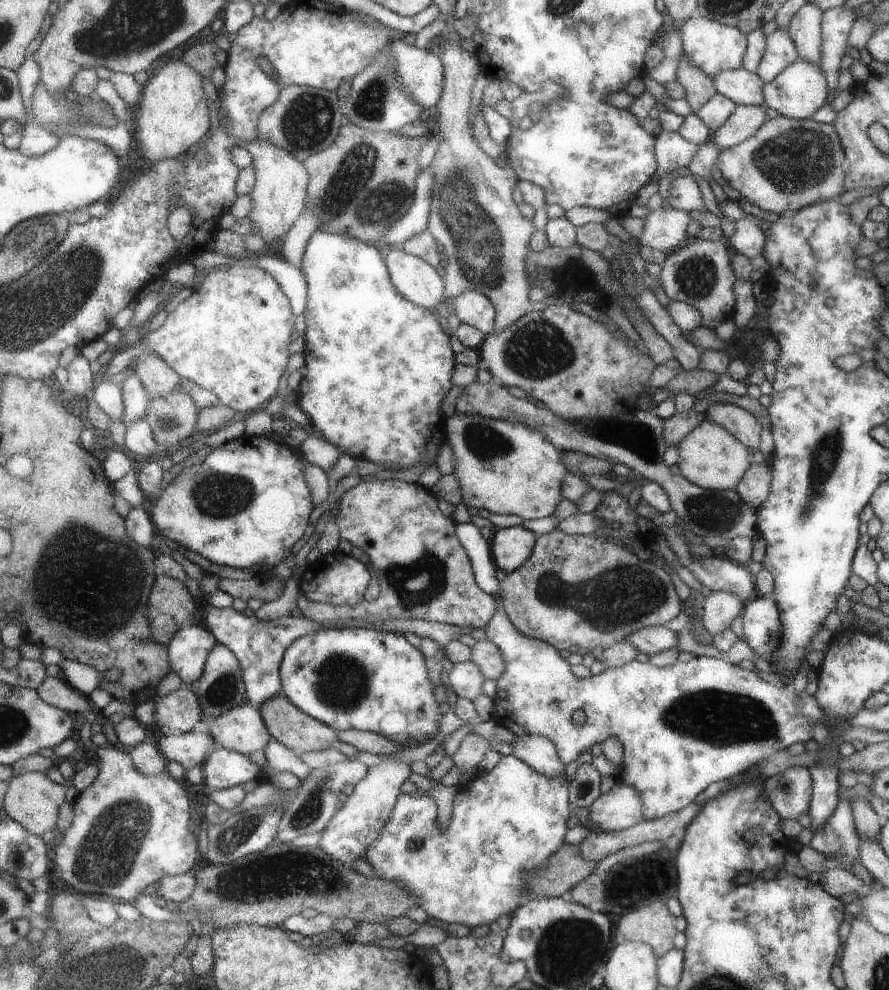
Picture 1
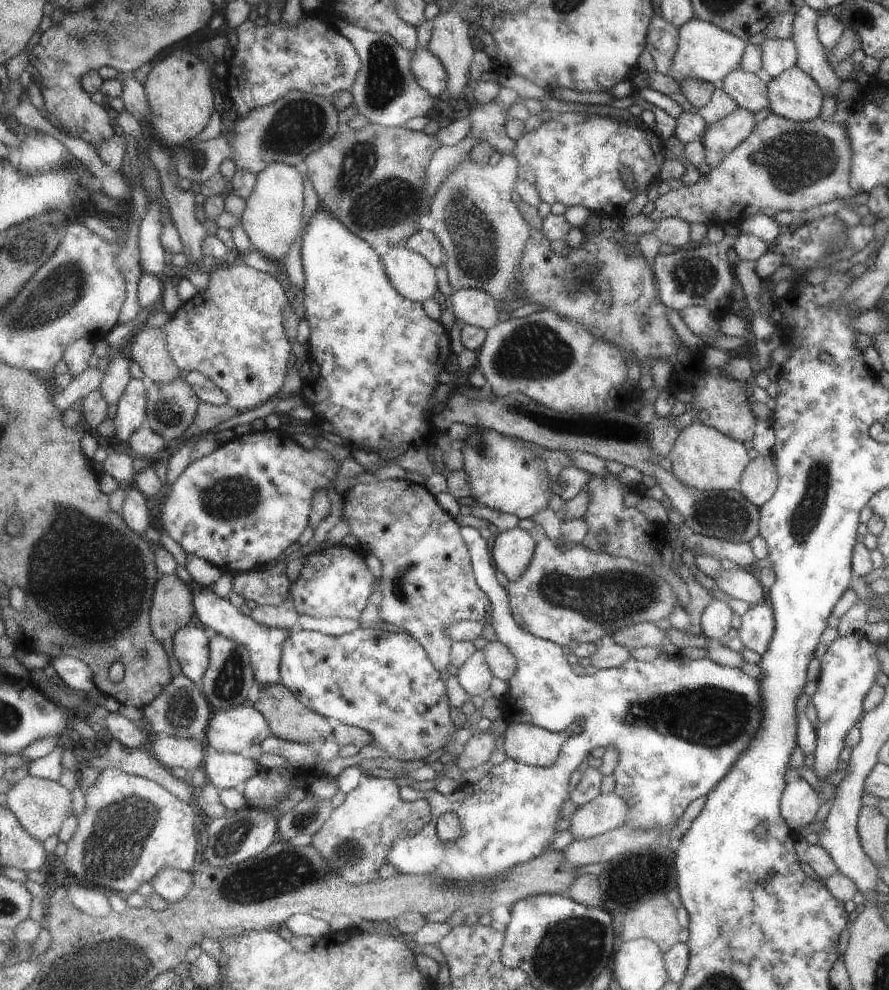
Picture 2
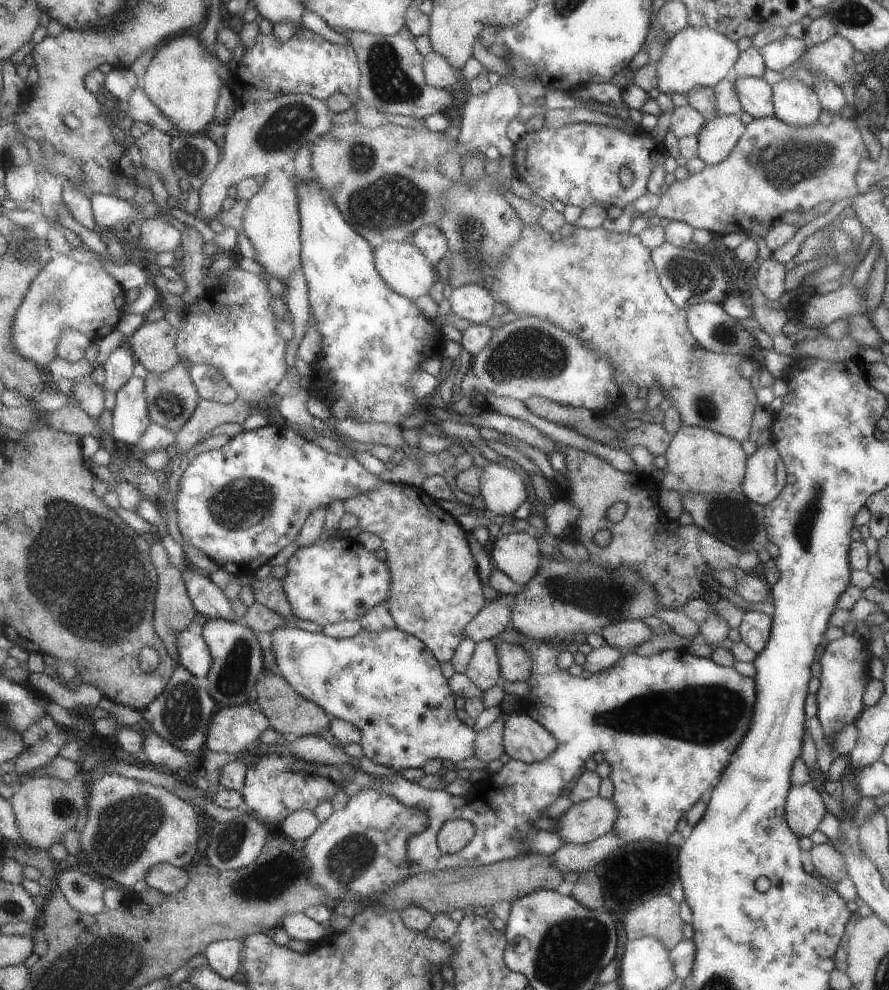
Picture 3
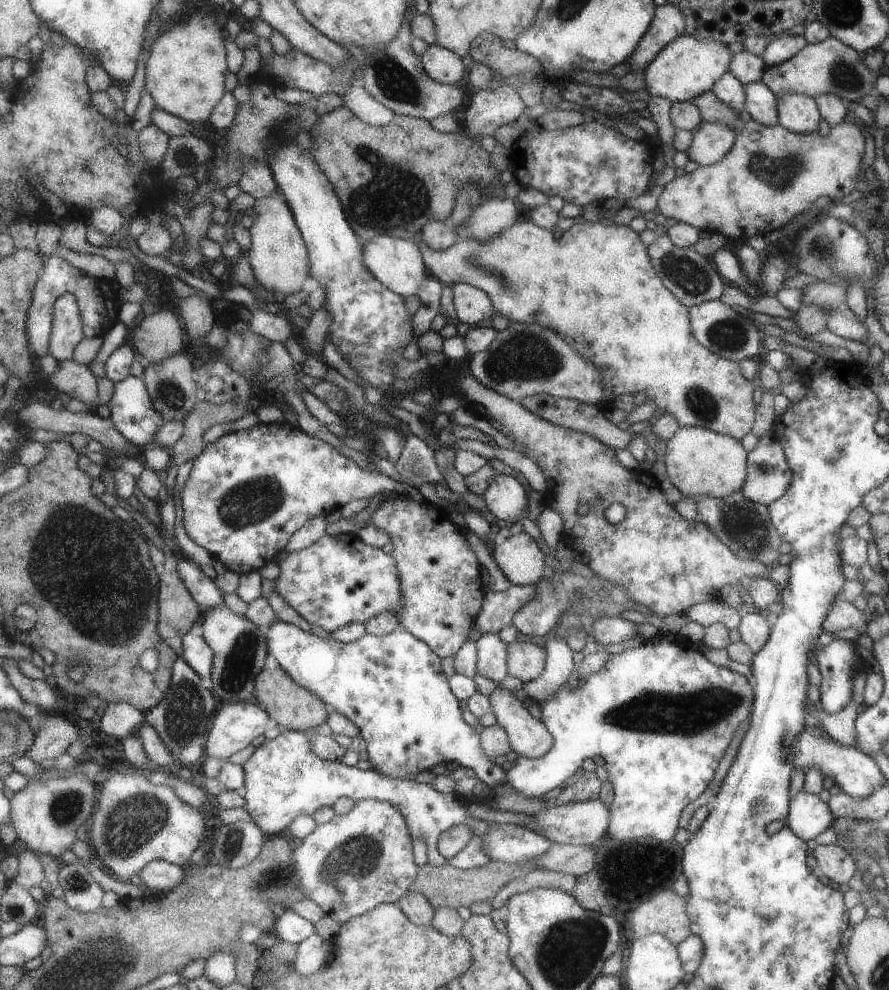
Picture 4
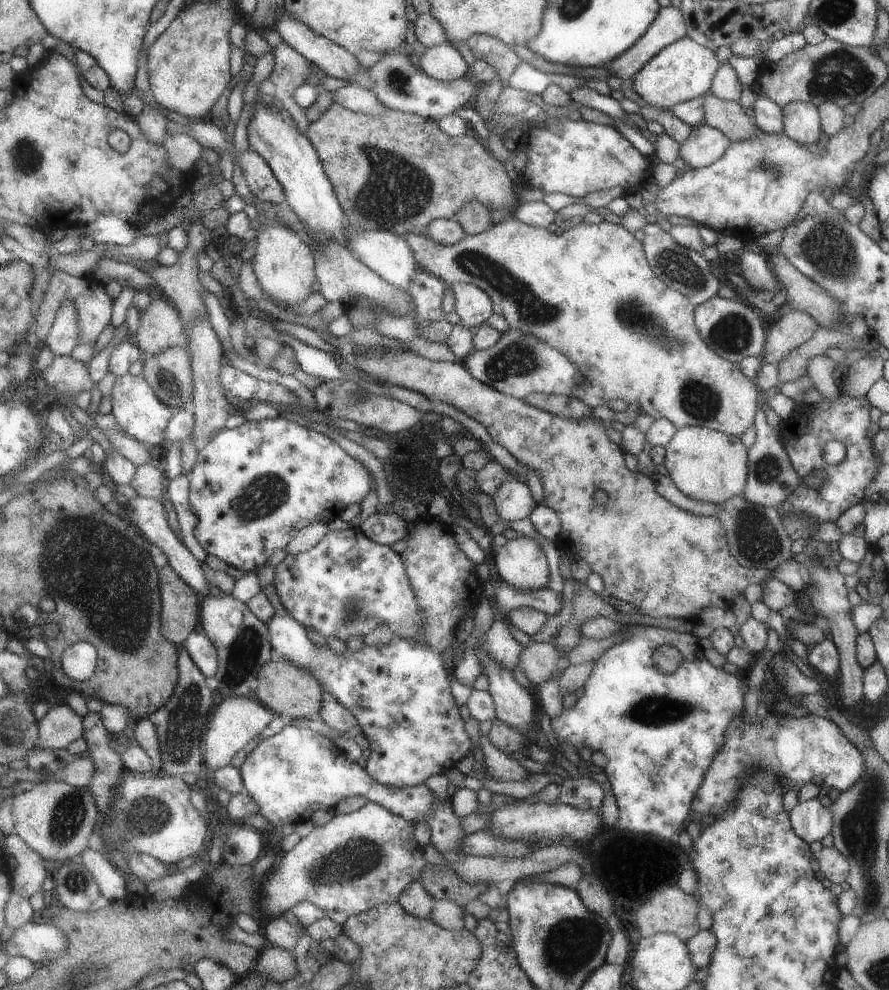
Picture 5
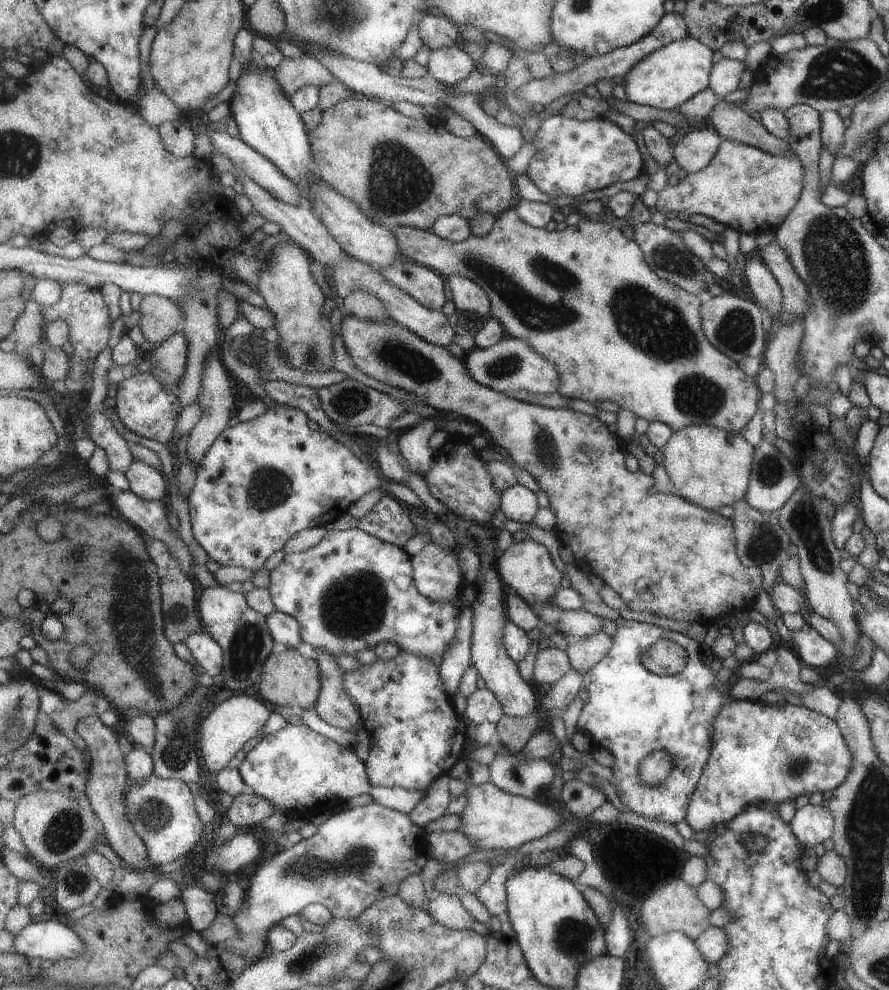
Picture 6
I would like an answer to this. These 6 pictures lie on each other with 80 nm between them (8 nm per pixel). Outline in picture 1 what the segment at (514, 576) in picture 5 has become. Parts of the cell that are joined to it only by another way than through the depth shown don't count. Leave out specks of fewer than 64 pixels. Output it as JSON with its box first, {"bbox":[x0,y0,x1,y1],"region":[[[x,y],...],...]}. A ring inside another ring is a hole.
{"bbox":[492,526,538,574],"region":[[[523,526],[501,528],[493,537],[492,558],[496,567],[507,574],[521,569],[532,558],[538,535]]]}

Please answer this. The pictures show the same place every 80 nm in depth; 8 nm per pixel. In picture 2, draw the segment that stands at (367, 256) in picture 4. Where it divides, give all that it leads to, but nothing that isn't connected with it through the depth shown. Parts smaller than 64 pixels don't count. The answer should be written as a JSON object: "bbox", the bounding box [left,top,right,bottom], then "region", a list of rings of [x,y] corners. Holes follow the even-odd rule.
{"bbox":[382,242,441,302],"region":[[[405,242],[389,247],[388,251],[382,255],[382,261],[385,265],[385,272],[388,274],[395,290],[404,295],[405,298],[415,302],[425,302],[428,298],[441,300],[441,295],[439,295],[437,289],[439,288],[439,282],[437,282],[435,267],[425,256],[405,246]]]}

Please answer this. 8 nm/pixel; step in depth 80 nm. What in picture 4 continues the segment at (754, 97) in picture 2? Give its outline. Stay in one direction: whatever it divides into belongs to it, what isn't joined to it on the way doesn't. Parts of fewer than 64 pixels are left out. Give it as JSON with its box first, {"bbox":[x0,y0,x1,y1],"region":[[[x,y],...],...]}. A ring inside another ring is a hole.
{"bbox":[743,81,777,125],"region":[[[759,81],[743,85],[744,110],[762,125],[777,125],[776,96]]]}

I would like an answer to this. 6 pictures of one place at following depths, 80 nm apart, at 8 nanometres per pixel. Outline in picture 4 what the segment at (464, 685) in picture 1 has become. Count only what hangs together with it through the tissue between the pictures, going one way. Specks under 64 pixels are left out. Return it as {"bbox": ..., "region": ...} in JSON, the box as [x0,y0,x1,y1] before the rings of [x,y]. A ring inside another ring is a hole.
{"bbox":[478,633,510,682],"region":[[[485,633],[478,646],[478,674],[501,682],[508,674],[508,649],[510,644],[501,640],[499,633]]]}

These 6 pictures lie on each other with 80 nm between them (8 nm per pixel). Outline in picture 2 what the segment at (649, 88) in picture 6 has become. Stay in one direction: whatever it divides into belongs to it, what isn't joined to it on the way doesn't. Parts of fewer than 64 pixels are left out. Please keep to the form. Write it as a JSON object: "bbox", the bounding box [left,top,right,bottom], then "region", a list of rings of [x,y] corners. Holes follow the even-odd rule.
{"bbox":[668,18,745,85],"region":[[[692,18],[678,28],[677,46],[671,57],[668,75],[671,75],[677,84],[682,79],[696,79],[713,85],[737,68],[744,46],[745,42],[733,33],[721,30],[714,24]]]}

